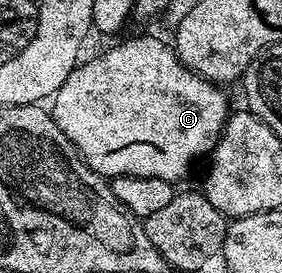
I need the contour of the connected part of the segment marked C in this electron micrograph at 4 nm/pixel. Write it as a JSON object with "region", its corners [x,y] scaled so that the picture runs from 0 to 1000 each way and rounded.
{"region":[[[507,128],[496,143],[457,143],[415,172],[394,172],[383,187],[355,194],[340,216],[284,227],[245,267],[245,282],[216,311],[216,326],[188,352],[188,418],[216,487],[245,502],[245,516],[273,542],[294,586],[330,615],[348,641],[369,648],[404,648],[411,641],[468,641],[472,648],[571,648],[585,663],[617,674],[631,656],[649,656],[677,626],[691,582],[745,571],[759,553],[770,516],[791,498],[791,469],[805,462],[812,403],[805,407],[805,348],[787,315],[770,304],[745,304],[699,260],[677,260],[635,220],[621,198],[617,168],[603,154],[574,158],[564,143],[546,143],[535,128]]]}

